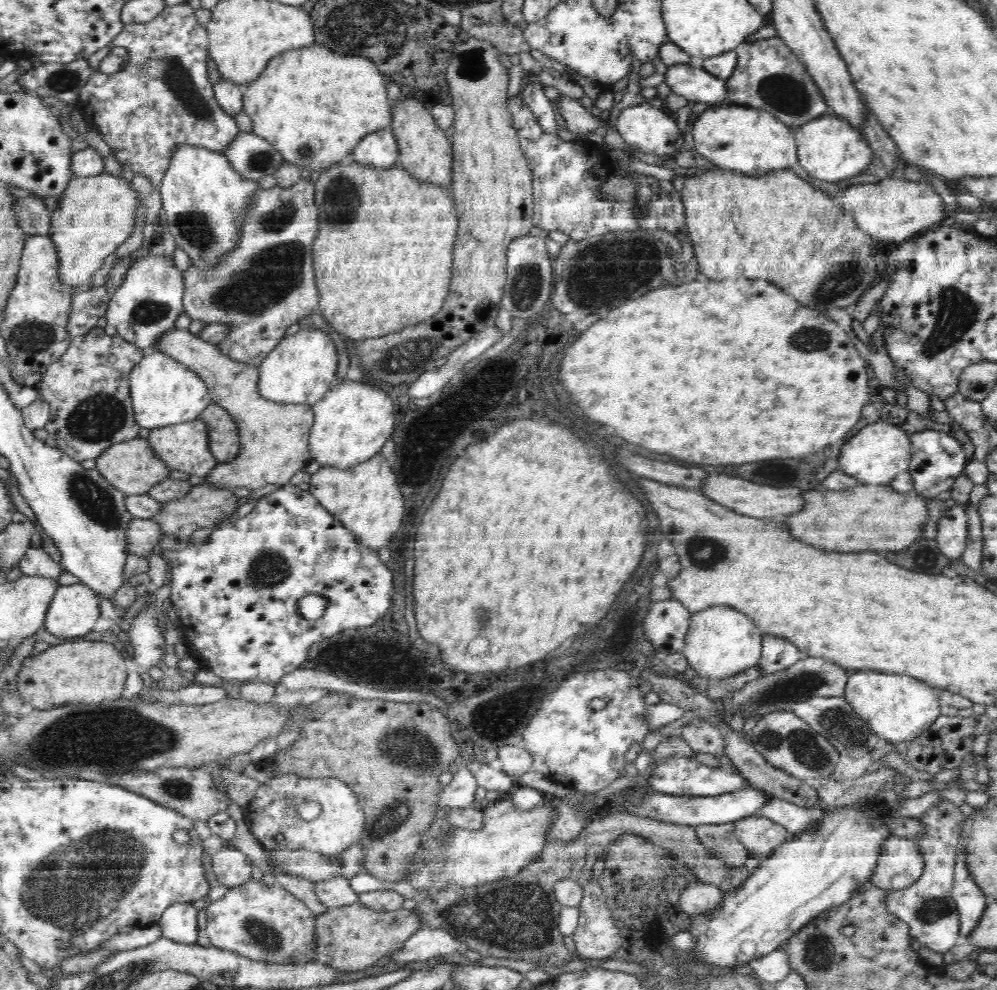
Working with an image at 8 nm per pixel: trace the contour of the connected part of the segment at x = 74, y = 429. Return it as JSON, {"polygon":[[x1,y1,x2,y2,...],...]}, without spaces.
{"polygon":[[98,326,71,340,60,360,47,368,38,388,51,409,45,429,56,440,56,448,81,462,97,459,112,444,138,436,129,376,146,354,134,343,117,334,109,336]]}

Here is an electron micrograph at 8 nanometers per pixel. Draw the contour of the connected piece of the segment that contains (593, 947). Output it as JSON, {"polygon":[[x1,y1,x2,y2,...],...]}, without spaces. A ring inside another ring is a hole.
{"polygon":[[595,867,594,878,583,888,583,898,579,904,579,921,573,932,573,940,576,947,576,954,581,958,608,959,612,954,619,950,621,945,621,936,619,928,616,926,616,919,612,916,612,911,607,905,607,899,604,890,597,881,599,876,599,867]]}

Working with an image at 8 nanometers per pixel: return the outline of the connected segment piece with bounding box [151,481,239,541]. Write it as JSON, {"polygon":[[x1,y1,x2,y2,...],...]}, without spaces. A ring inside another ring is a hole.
{"polygon":[[205,481,202,484,192,486,182,498,163,503,158,514,152,515,151,519,152,522,159,524,162,534,170,534,180,541,185,541,192,532,213,526,236,512,239,507,238,500,230,487,226,487,226,485,220,487,212,481]]}

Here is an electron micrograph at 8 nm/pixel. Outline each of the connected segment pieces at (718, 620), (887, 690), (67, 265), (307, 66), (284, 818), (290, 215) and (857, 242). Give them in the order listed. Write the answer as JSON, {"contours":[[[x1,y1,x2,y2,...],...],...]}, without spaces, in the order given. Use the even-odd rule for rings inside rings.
{"contours":[[[711,607,691,616,684,657,703,679,722,680,757,666,762,654,764,632,744,613,732,607]],[[876,669,851,671,845,686,845,699,882,742,909,743,920,736,940,716,940,696,944,690,932,687,900,673,884,673]],[[110,174,72,178,63,198,58,200,58,208,51,212,51,228,47,234,58,249,61,278,64,283,72,285,74,290,91,287,92,277,97,270,102,268,104,258,115,252,116,248,130,236,140,201,141,198,135,188,130,188,130,184,122,178,116,178]],[[314,42,306,45,304,48,289,49,288,52,280,52,272,57,268,64,265,65,264,70,260,76,250,81,245,86,244,98,242,98,243,110,250,116,253,122,253,133,270,142,276,151,280,152,285,162,294,164,300,171,306,170,308,172,326,171,328,168,338,165,348,155,353,154,358,142,366,136,366,133,376,133,377,130,390,129,390,112,388,96,386,95,386,80,382,78,382,74,376,70,376,66,362,56,348,56,346,53,338,53,334,50,326,50,322,45]],[[286,772,272,777,268,782,256,788,252,800,243,807,244,820,249,830,265,849,290,849,312,851,322,855,340,855,347,848,360,841,364,832,365,815,359,804,358,797,349,784,336,777,300,777,297,773],[300,802,317,802,321,806,320,814,314,820,304,820,296,811,296,804],[282,834,282,841,276,841,276,836]],[[309,178,298,179,290,188,280,188,276,185,268,190,260,189,252,198,250,198,250,206,248,206,245,215,241,218,239,224,244,224,244,240,239,240,238,244,223,254,218,260,218,264,210,270,199,270,194,268,194,265,188,266,188,269,183,272,183,312,191,317,192,320,202,320,206,324,214,324,221,322,222,324,230,324,229,335,224,337,224,340,216,345,222,349,224,353,228,353,232,359,246,361,254,365,259,365,268,352,272,352,277,344,280,344,282,337,286,336,286,330,298,322,302,322,304,318,312,316,314,311,319,308,319,291,315,283,315,273,313,266,313,242,316,238,319,229,319,206,315,202,315,184]],[[720,168,699,171,694,176,685,176,681,196,694,256,700,273,710,280,720,281,732,276,776,280,776,284,788,288,788,293,796,296,800,304,824,308,826,314,830,308,850,310,879,275,872,237,858,227,854,217,845,212,837,200,814,189,790,169,772,170,760,176]]]}

